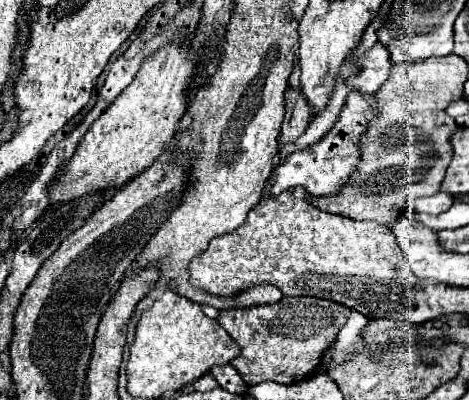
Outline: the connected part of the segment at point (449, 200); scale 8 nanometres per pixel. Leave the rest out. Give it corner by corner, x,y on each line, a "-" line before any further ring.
443,192
435,194
435,196
411,200
411,208
415,212
425,212
425,214
443,214
445,210
449,210
451,204
453,204
453,196
443,194

